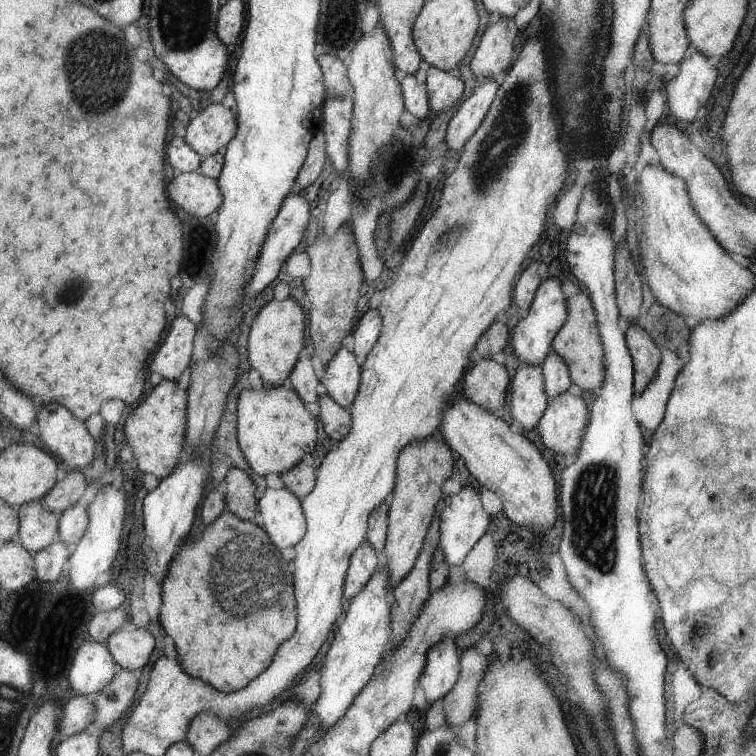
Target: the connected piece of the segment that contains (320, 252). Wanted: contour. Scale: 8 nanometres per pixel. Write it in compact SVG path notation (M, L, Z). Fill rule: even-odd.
M344 222L332 238L318 234L316 240L306 248L310 256L310 276L303 277L305 300L308 304L308 318L311 318L310 338L314 343L315 355L320 358L324 368L340 350L340 344L354 328L356 302L360 298L360 286L364 281L363 270L360 268L358 246L352 222Z

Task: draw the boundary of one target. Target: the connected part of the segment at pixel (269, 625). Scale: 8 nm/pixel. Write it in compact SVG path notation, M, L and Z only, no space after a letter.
M231 468L222 487L226 511L210 526L205 526L198 540L188 539L182 544L170 562L162 582L160 622L174 640L180 666L192 678L208 683L222 694L232 694L246 688L272 664L276 650L294 636L299 618L294 568L280 556L279 547L267 531L249 521L257 510L254 481L243 470Z

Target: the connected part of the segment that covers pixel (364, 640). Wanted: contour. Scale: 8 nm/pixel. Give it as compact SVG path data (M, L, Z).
M381 563L379 569L368 581L366 588L358 596L351 598L344 622L336 627L334 642L324 656L320 670L320 695L310 705L310 711L320 722L320 730L330 729L351 708L360 690L370 682L385 657L388 644L388 630L391 612L394 608L393 587L390 586L388 568Z

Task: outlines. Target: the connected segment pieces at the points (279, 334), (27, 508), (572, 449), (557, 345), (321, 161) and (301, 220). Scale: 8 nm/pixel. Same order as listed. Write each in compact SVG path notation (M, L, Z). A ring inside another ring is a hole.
M294 298L268 302L252 320L248 336L248 360L252 369L260 374L268 387L280 386L291 376L298 362L298 354L304 348L304 310Z
M36 500L23 504L17 511L20 519L18 540L32 554L36 554L38 550L42 550L58 540L58 516L56 516L56 512L48 510L41 501Z
M570 392L560 394L558 398L553 398L547 403L546 410L543 412L537 427L538 432L544 442L544 446L548 446L550 450L562 454L562 459L567 455L578 453L580 442L584 434L584 429L588 426L588 408L582 397L576 398Z
M585 292L568 298L568 320L554 338L554 351L568 366L572 384L582 388L583 392L594 391L594 388L602 386L604 373L606 372L603 358L603 342L599 334L598 319L594 316L591 297Z
M318 129L318 132L314 134L314 138L310 141L307 157L295 181L303 189L314 184L319 174L322 174L326 158L328 156L326 154L325 136L322 129Z
M291 194L283 202L283 206L280 212L276 215L274 221L272 221L271 228L268 229L266 242L263 244L263 249L260 250L260 258L256 260L256 266L254 266L254 274L250 278L250 282L244 286L244 296L240 298L240 306L248 304L258 292L262 292L264 288L270 286L272 281L280 274L282 270L282 262L294 253L294 248L300 244L300 240L304 238L304 232L308 227L310 220L311 207L307 200L304 200L304 196L301 194Z

